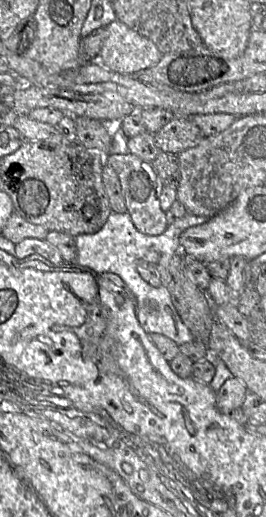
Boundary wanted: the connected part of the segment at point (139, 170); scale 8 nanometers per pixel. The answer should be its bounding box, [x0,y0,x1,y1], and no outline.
[105,153,168,236]

